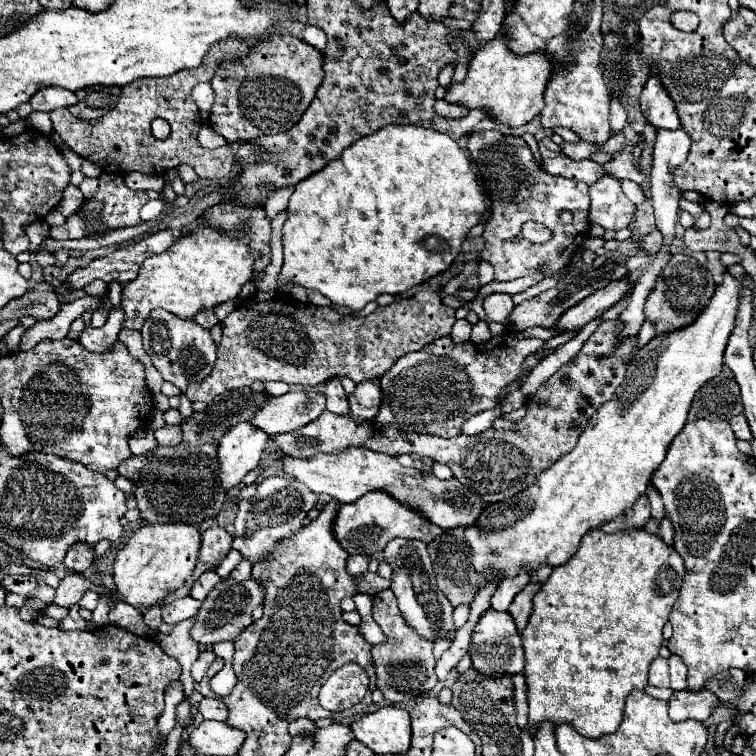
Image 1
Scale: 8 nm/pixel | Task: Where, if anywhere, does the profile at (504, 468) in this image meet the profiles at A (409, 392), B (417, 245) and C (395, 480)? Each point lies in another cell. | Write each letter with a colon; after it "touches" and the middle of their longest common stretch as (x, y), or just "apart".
A: touches (435, 434)
B: apart
C: touches (469, 489)

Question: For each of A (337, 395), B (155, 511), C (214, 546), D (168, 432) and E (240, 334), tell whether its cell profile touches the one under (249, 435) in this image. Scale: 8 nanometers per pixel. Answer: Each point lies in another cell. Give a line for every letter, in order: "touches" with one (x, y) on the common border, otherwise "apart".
A: apart
B: touches (217, 452)
C: apart
D: apart
E: apart

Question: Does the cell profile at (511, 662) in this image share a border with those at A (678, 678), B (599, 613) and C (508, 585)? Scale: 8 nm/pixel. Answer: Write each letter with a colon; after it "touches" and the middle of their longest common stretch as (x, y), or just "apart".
A: apart
B: touches (523, 652)
C: touches (497, 610)

